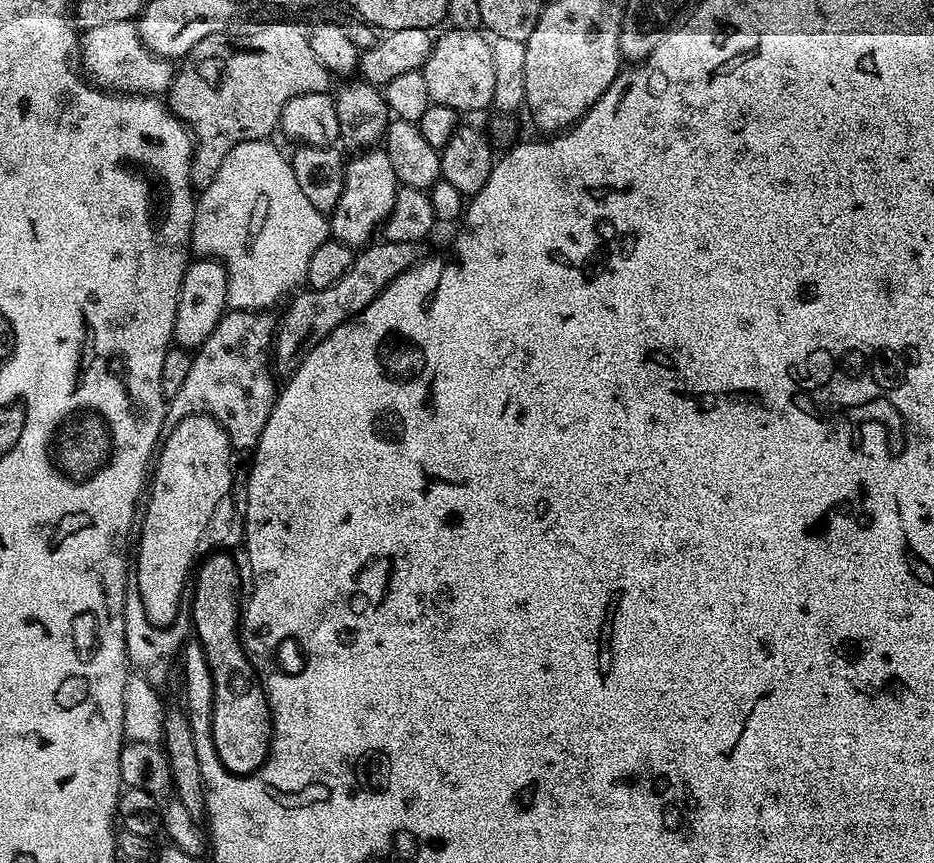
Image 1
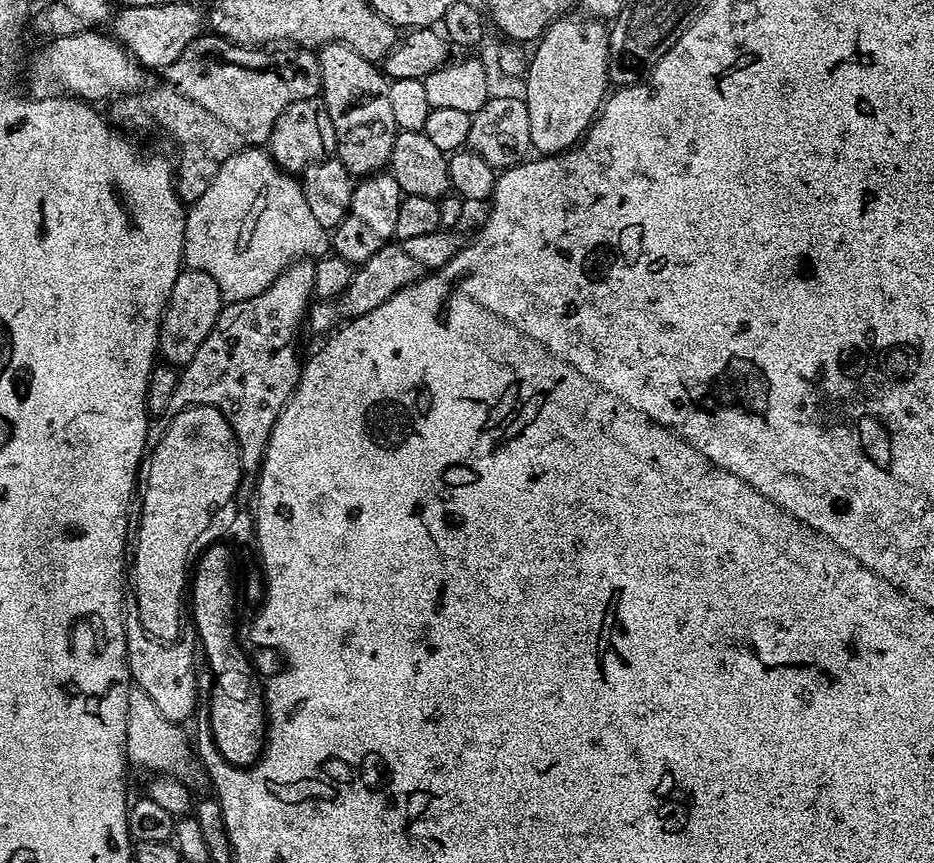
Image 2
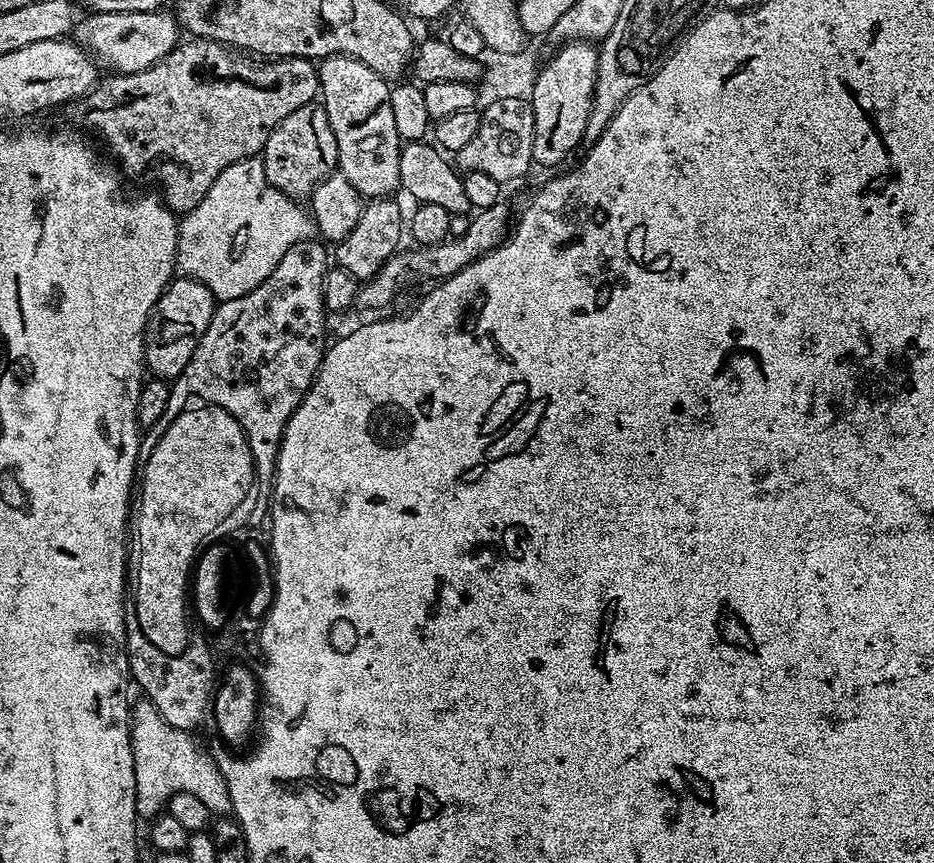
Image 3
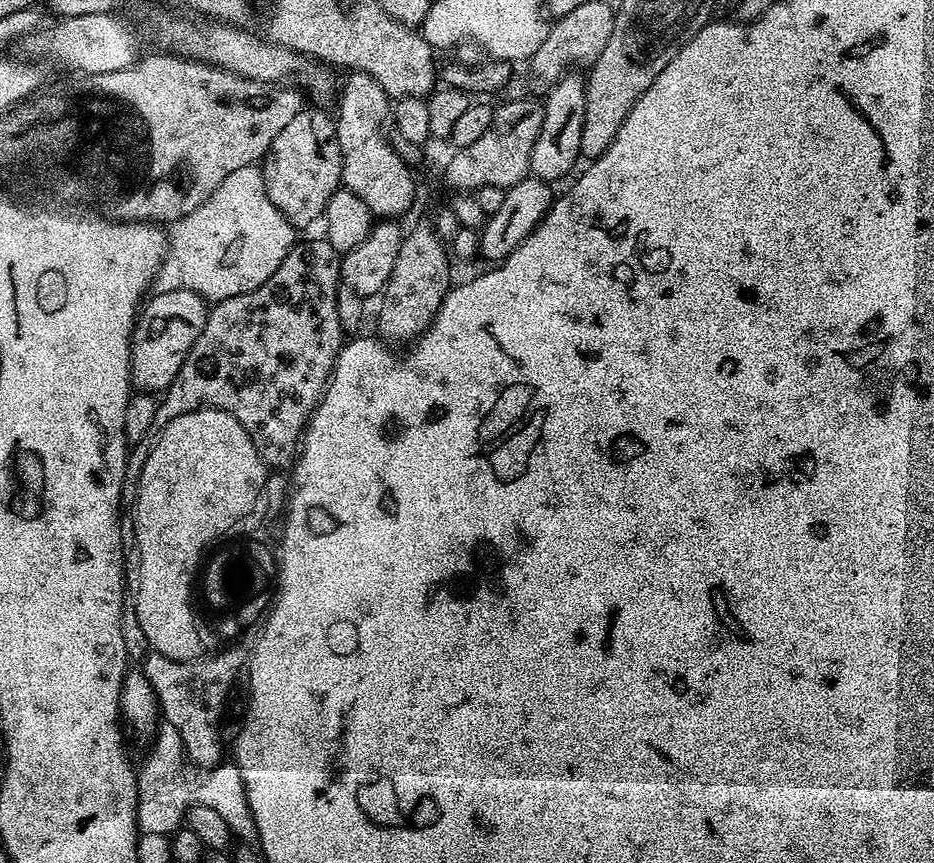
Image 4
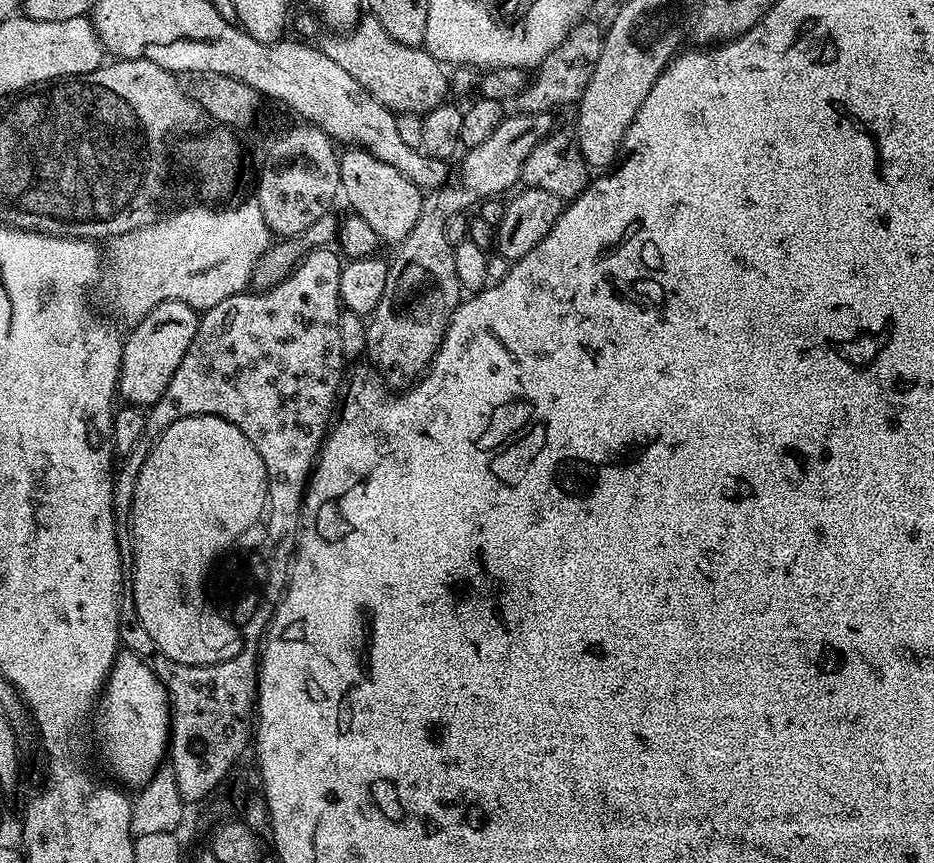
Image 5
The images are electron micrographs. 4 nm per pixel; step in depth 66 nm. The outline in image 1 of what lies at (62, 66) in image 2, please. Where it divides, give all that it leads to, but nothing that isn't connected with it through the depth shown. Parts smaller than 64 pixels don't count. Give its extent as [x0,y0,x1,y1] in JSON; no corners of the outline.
[78,20,177,97]

